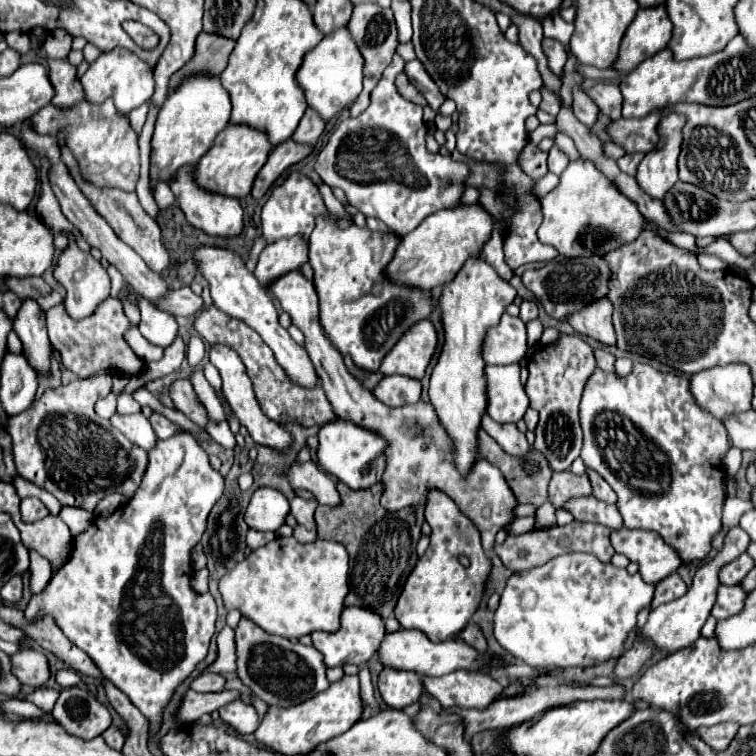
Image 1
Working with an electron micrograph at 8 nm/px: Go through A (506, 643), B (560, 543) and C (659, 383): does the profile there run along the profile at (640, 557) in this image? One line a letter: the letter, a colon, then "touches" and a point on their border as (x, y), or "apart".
A: touches (644, 580)
B: touches (610, 541)
C: touches (660, 537)

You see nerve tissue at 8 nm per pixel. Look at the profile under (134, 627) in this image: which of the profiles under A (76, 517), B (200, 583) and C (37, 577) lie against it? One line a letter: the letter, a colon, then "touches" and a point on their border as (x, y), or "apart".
A: touches (85, 529)
B: touches (194, 588)
C: touches (46, 584)

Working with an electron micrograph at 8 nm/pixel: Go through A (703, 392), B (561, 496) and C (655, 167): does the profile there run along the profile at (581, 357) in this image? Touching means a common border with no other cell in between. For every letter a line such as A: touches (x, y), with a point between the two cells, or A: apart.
A: apart
B: touches (560, 471)
C: apart

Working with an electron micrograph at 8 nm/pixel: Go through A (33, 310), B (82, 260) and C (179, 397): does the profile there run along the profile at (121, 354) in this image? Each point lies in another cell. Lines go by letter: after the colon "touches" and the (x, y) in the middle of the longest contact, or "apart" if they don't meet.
A: touches (47, 333)
B: touches (84, 316)
C: apart

